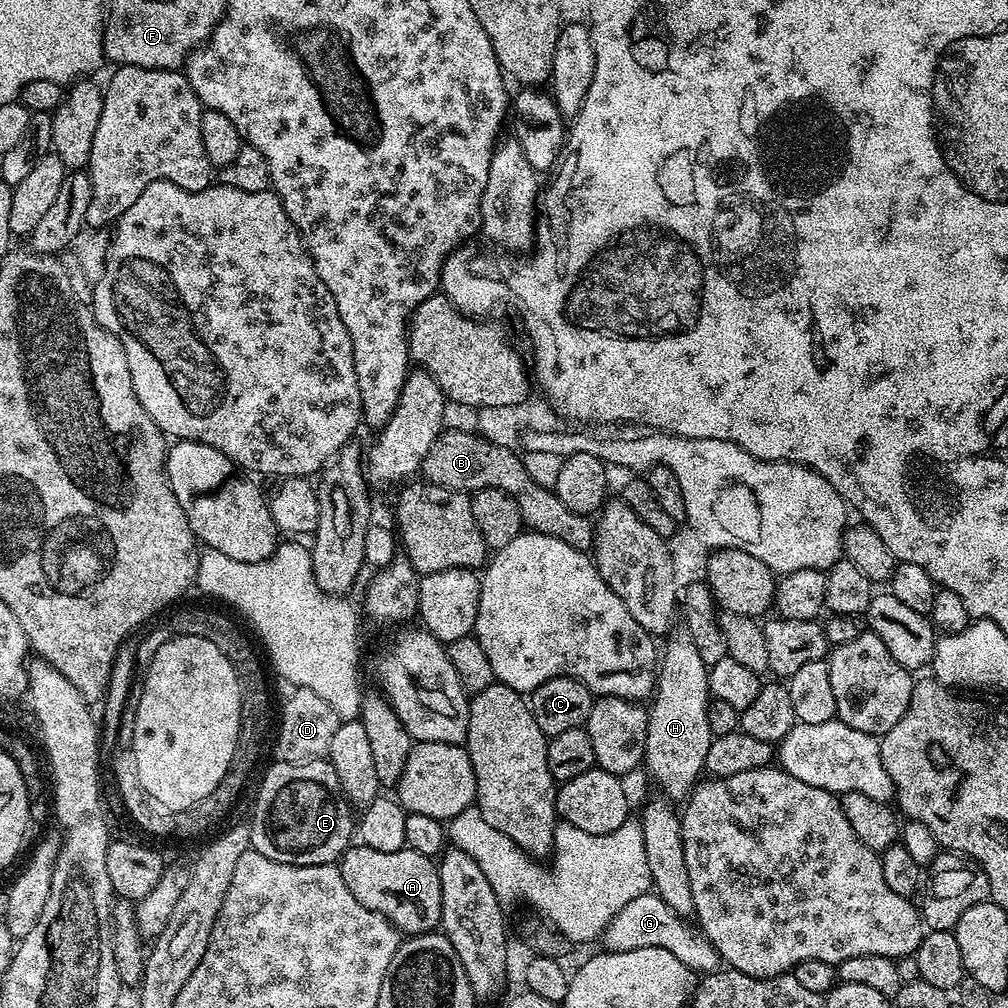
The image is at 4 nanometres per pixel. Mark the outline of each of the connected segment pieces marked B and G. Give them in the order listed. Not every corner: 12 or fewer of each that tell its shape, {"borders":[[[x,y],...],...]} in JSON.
{"borders":[[[443,431],[426,454],[429,484],[516,498],[524,528],[588,552],[589,517],[538,486],[511,448]],[[655,891],[602,933],[609,952],[661,948],[693,974],[717,971],[704,933]]]}

